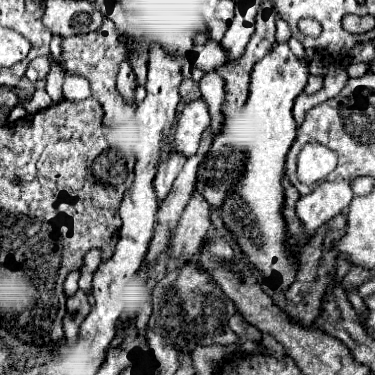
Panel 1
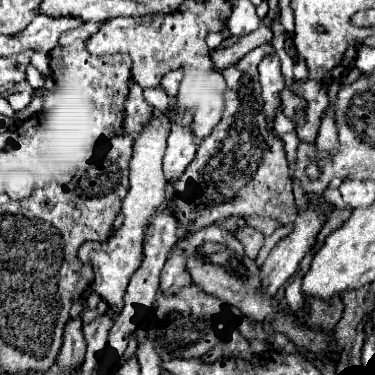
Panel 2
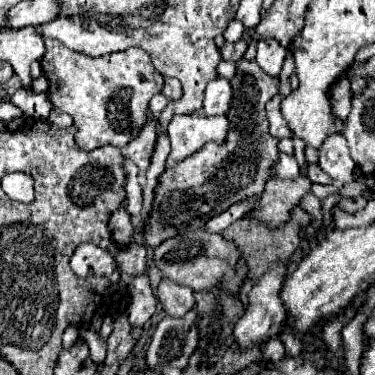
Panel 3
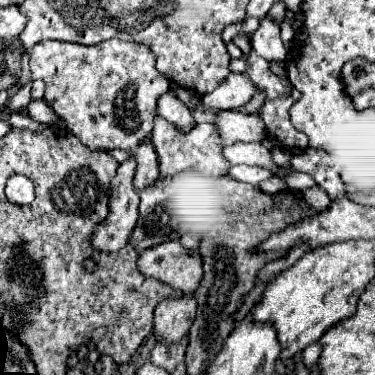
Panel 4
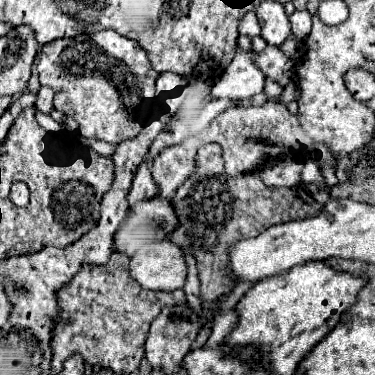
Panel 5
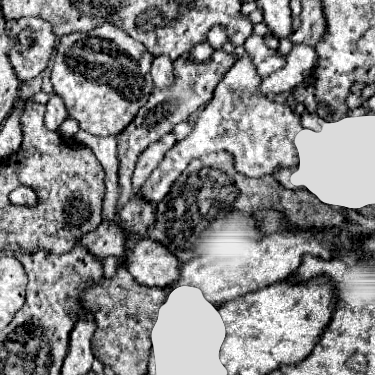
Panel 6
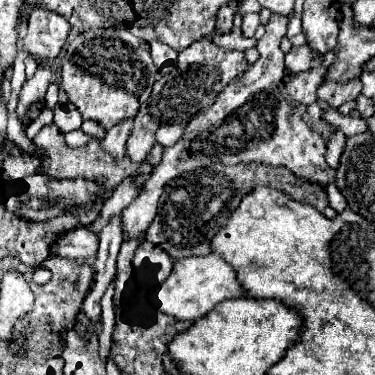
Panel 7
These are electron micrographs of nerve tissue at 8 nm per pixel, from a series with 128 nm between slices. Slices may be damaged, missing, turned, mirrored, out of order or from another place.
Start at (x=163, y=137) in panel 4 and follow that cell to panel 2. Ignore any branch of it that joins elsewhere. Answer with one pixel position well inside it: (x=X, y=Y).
(x=156, y=96)

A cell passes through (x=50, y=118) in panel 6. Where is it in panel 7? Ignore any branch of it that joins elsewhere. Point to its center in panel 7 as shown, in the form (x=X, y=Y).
(x=67, y=118)

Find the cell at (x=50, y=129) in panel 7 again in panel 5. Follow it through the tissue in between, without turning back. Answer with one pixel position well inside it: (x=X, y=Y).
(x=67, y=181)

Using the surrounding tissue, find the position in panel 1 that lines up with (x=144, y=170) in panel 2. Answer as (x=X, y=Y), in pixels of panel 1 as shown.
(x=144, y=170)

